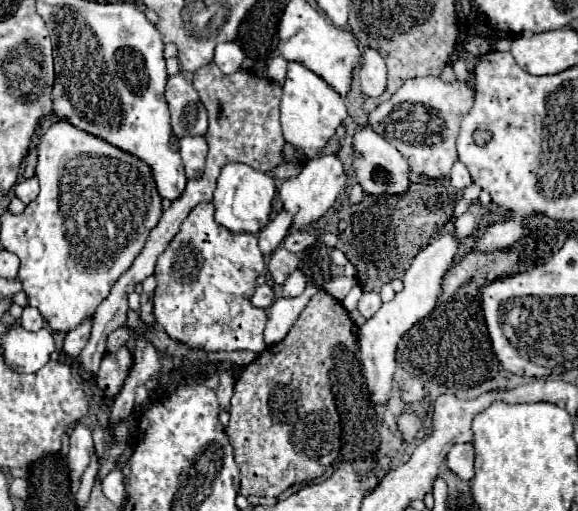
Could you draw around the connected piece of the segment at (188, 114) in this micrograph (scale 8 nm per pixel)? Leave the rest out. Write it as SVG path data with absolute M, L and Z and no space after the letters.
M181 74L171 76L167 80L165 100L171 112L171 130L177 138L207 134L207 110L187 78Z

